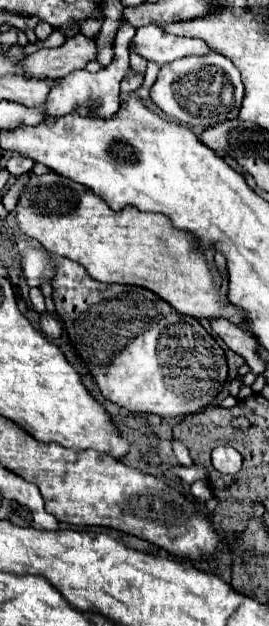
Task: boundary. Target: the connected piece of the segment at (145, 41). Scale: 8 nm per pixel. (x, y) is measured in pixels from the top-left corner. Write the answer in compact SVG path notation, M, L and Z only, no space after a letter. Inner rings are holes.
M154 24L138 28L130 46L146 60L154 60L158 64L168 64L186 56L204 56L216 52L204 40L172 36Z

